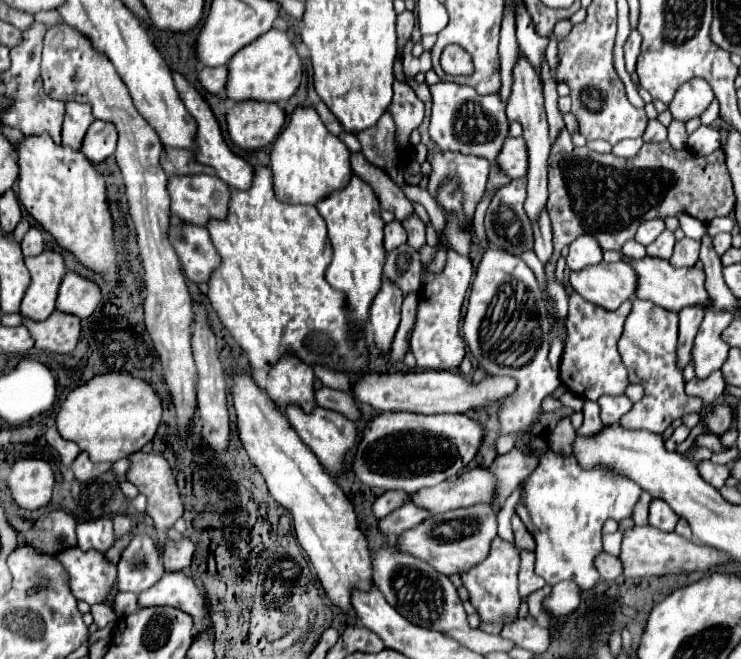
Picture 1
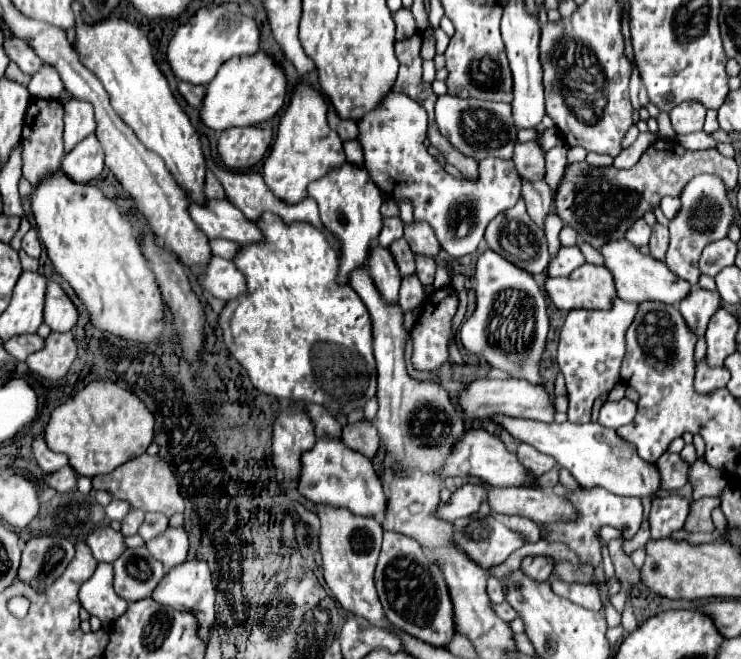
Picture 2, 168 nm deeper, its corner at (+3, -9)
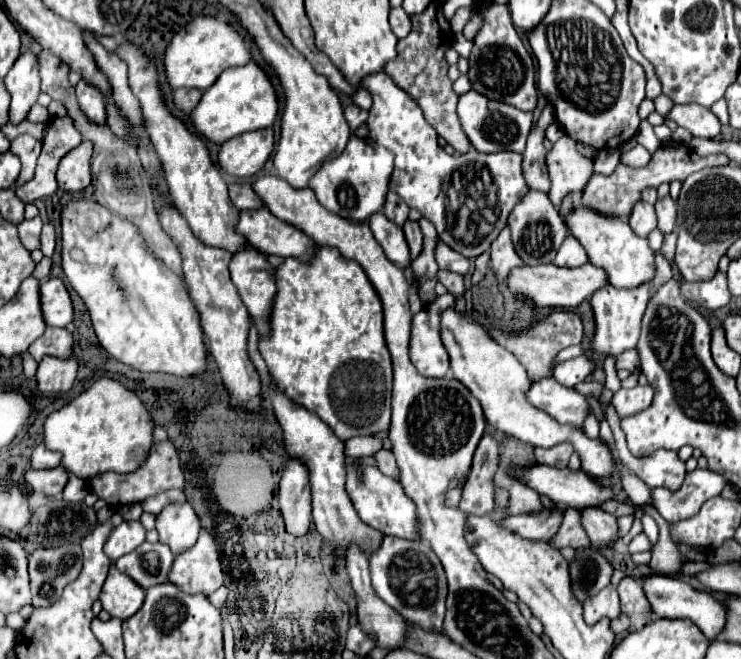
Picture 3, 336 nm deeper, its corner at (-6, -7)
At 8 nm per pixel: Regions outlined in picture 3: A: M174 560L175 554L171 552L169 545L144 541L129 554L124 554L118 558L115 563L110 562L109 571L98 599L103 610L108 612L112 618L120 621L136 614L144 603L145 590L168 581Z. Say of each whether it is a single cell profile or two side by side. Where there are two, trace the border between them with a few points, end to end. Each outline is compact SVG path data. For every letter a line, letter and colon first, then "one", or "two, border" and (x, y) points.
A: two, border (115, 562), (119, 571), (126, 573), (144, 590)

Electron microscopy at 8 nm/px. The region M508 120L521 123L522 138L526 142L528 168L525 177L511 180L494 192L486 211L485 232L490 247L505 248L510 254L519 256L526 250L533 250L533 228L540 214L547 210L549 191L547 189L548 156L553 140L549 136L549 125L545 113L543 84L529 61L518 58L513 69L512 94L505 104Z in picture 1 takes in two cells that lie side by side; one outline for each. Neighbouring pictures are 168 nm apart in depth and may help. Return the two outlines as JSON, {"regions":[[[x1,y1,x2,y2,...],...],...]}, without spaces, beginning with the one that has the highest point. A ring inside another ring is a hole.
{"regions":[[[524,56,518,58,513,69,512,94,505,104,505,113,508,120,521,123,522,138,526,142,528,155,528,168,525,179,527,179,527,199,523,205,524,212,531,221,533,227,538,222,540,214,547,210,549,191,547,189,548,156,553,140,549,136,549,125,545,113,545,100,543,97,543,84,535,73,529,61]],[[520,177,511,180,511,183,499,187,492,195,485,218,485,232,490,247,505,248,514,256,519,256,526,250,533,250,534,227,523,209,525,199,527,199,527,179]]]}

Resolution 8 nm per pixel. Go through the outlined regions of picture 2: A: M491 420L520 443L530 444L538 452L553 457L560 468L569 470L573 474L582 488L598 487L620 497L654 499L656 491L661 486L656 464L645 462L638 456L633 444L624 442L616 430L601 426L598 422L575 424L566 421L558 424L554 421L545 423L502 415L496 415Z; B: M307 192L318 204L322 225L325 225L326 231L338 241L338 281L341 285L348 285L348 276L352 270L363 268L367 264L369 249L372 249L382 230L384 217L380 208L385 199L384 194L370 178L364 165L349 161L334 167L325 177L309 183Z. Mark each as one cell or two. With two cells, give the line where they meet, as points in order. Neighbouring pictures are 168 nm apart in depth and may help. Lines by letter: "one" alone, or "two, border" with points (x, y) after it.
A: one
B: one

